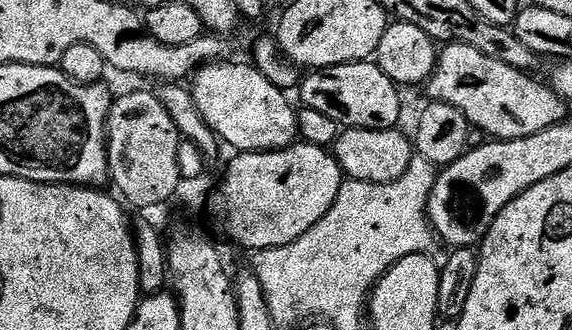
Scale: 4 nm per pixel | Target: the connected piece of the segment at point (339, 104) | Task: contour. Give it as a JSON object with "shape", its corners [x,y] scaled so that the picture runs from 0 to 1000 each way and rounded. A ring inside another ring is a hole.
{"shape":[[[659,188],[589,194],[584,203],[549,209],[526,242],[528,324],[554,330],[587,367],[593,388],[664,391],[687,397],[703,361],[703,288],[696,255],[687,252]]]}

